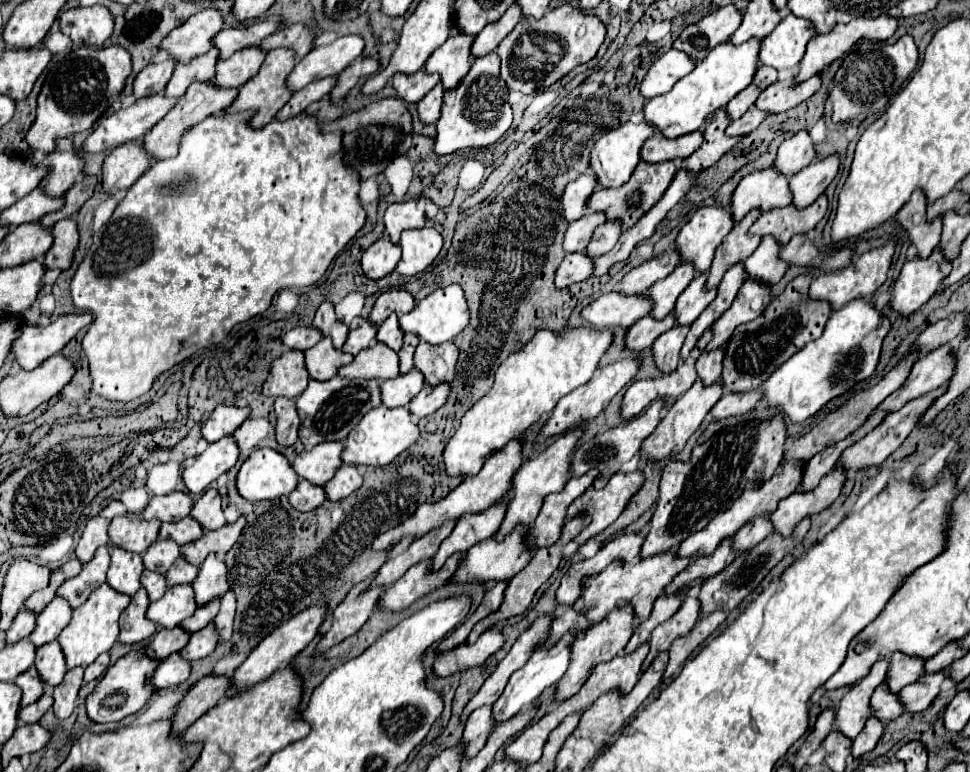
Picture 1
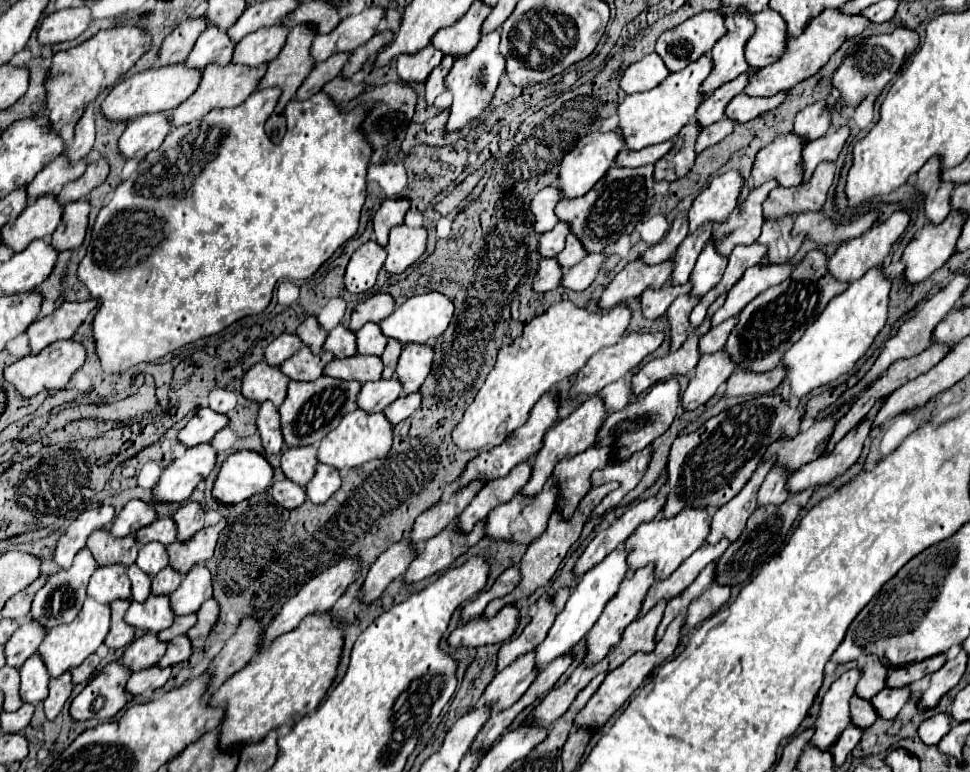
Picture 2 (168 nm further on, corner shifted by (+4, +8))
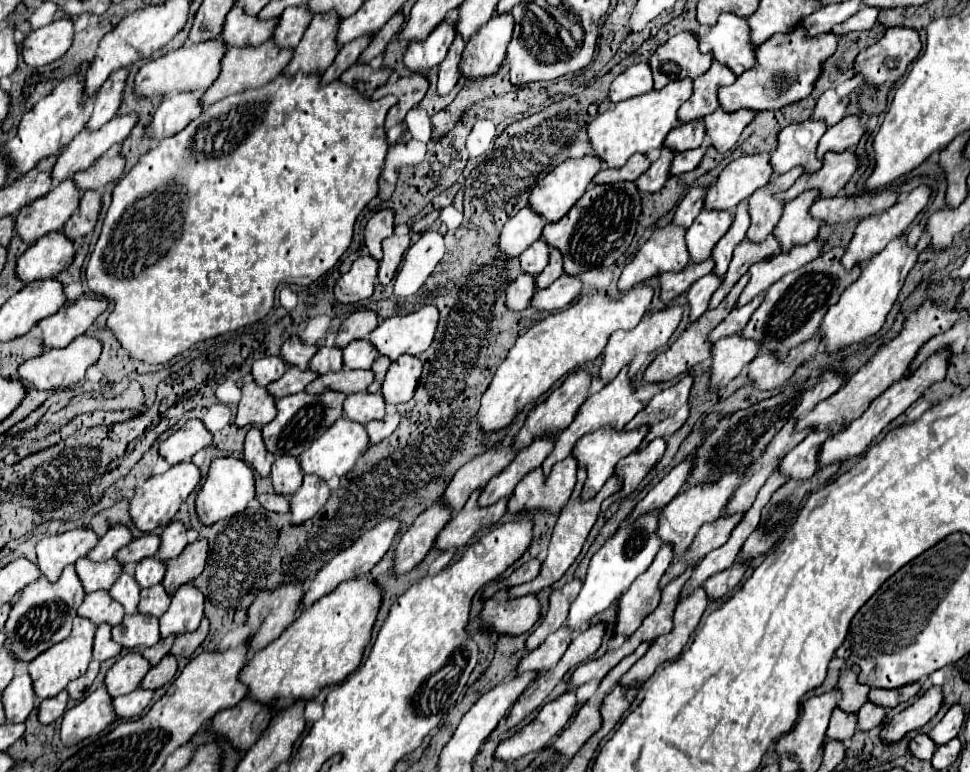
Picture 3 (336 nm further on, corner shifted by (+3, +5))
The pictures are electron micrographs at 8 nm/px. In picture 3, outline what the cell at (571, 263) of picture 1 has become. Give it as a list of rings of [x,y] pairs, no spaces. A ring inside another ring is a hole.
[[[523,272],[515,282],[509,284],[507,288],[507,304],[513,310],[525,310],[533,298],[533,294],[537,292],[535,286],[535,276]]]

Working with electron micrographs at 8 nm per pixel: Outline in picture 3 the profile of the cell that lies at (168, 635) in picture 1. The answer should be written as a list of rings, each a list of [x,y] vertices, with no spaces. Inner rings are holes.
[[[127,652],[123,658],[119,658],[111,670],[105,676],[105,686],[109,690],[109,694],[121,696],[127,692],[133,692],[133,688],[137,688],[143,680],[143,676],[149,672],[151,664],[149,660],[145,660],[139,652]]]

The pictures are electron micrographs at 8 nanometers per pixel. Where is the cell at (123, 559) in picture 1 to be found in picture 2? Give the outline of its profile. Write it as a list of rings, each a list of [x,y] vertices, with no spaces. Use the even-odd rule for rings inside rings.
[[[124,565],[98,567],[88,583],[88,597],[102,605],[110,605],[116,599],[130,599],[130,585]]]

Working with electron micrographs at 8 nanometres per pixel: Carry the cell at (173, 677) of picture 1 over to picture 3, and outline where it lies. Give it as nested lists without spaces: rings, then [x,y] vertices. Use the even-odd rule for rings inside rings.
[[[139,686],[137,690],[133,690],[129,694],[117,696],[113,700],[117,716],[121,716],[121,718],[135,718],[135,716],[139,716],[145,710],[145,706],[151,702],[153,694],[155,694],[155,690],[147,690],[147,688]]]

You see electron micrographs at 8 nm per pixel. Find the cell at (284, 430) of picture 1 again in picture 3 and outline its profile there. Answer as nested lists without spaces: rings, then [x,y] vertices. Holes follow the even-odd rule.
[[[253,426],[247,432],[245,438],[245,458],[243,458],[253,470],[259,472],[259,476],[267,476],[271,472],[271,464],[275,460],[275,456],[271,452],[267,452],[265,448],[265,440],[261,436],[261,428]]]

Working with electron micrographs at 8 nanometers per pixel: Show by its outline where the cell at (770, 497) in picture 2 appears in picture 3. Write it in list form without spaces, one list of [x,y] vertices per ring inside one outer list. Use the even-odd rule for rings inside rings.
[[[811,432],[781,460],[779,472],[787,480],[799,480],[799,482],[809,480],[809,476],[813,476],[813,472],[817,470],[817,452],[827,438],[829,438],[827,432]]]

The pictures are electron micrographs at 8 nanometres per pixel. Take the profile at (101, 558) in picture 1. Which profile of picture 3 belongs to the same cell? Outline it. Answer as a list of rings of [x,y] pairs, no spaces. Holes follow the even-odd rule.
[[[69,564],[57,582],[49,582],[45,576],[41,576],[37,582],[29,584],[13,602],[13,610],[5,624],[5,634],[9,636],[5,648],[11,650],[21,662],[31,662],[53,644],[65,640],[71,632],[73,618],[77,616],[77,608],[81,606],[83,596],[85,590],[81,578],[77,576],[75,564]]]

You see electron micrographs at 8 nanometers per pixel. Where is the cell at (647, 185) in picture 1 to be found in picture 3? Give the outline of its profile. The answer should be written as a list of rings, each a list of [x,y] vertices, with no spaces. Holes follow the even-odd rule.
[[[615,182],[615,184],[591,184],[581,200],[569,210],[569,216],[563,216],[557,222],[549,222],[543,228],[543,238],[553,246],[561,248],[565,254],[565,274],[583,274],[587,270],[599,268],[599,266],[611,266],[617,262],[623,252],[629,248],[635,228],[641,216],[641,192],[635,182]]]

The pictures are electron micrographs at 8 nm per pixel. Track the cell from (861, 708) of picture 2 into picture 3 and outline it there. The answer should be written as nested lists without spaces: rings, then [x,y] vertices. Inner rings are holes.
[[[835,708],[827,736],[833,740],[849,740],[855,732],[857,732],[857,714],[847,714],[841,708]]]

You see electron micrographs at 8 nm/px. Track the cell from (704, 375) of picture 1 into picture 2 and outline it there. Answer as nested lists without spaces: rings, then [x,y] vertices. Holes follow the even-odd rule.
[[[738,315],[736,317],[730,317],[728,321],[712,327],[706,335],[700,337],[700,353],[706,355],[706,353],[716,353],[718,349],[722,349],[726,345],[726,339],[730,335],[730,331],[736,327],[738,323]]]

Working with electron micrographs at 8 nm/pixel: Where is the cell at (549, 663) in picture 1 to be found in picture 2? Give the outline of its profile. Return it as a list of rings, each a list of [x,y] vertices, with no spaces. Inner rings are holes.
[[[618,547],[608,557],[604,557],[604,561],[594,565],[594,569],[590,569],[588,573],[582,575],[580,583],[570,591],[566,607],[556,617],[548,637],[536,647],[536,667],[538,669],[542,669],[550,661],[554,661],[556,657],[568,653],[592,629],[592,625],[598,621],[604,605],[618,593],[620,583],[624,581],[626,573],[628,573],[628,553],[626,553],[624,547]]]

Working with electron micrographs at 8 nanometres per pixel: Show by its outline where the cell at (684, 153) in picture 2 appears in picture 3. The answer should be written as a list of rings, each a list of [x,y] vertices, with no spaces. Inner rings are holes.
[[[663,148],[659,160],[655,160],[647,172],[643,172],[635,184],[641,188],[641,192],[657,192],[665,186],[665,182],[671,178],[671,164],[673,164],[675,152],[671,148]]]

